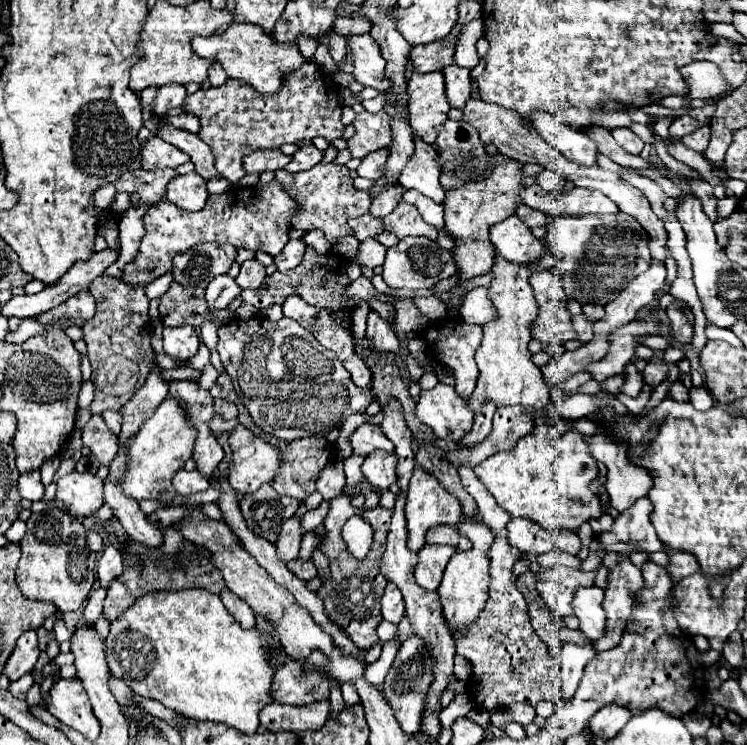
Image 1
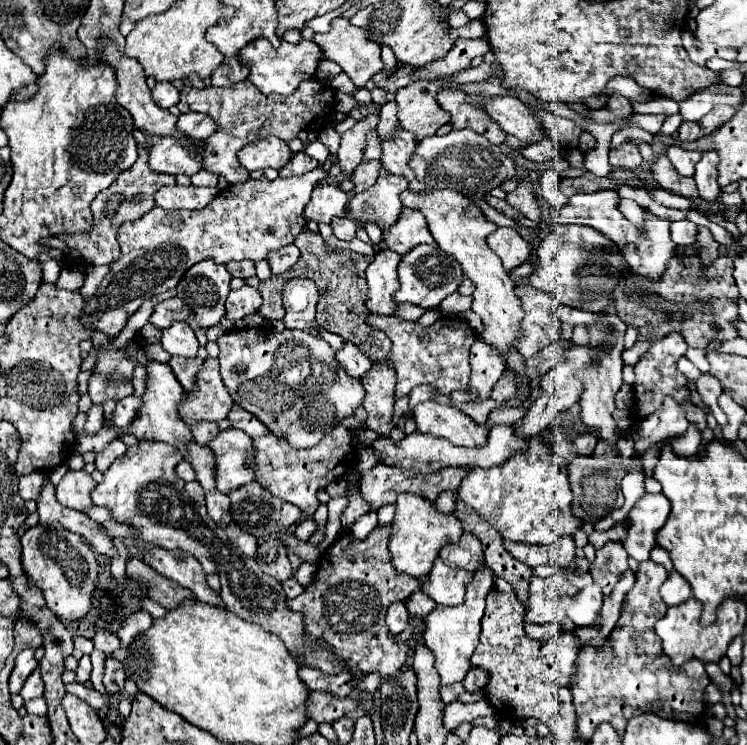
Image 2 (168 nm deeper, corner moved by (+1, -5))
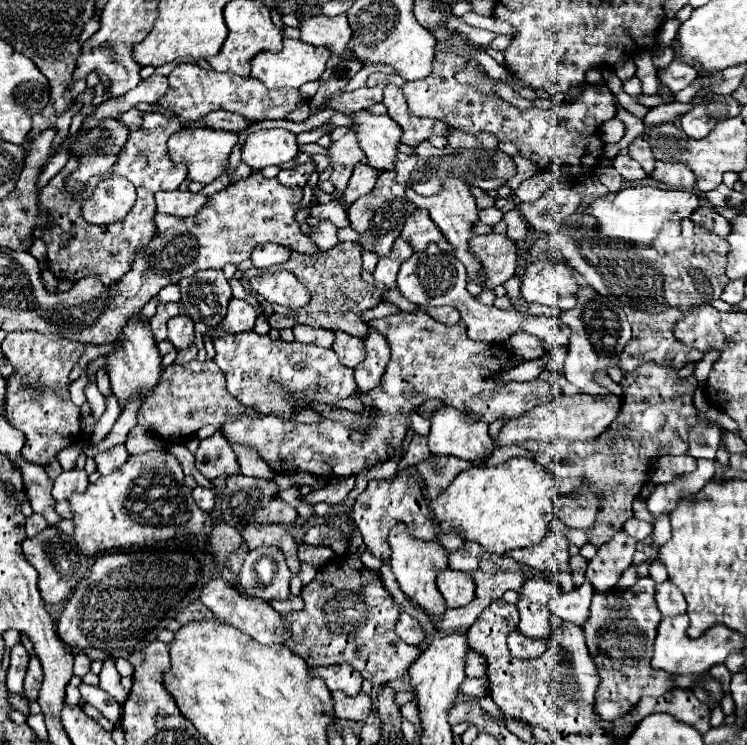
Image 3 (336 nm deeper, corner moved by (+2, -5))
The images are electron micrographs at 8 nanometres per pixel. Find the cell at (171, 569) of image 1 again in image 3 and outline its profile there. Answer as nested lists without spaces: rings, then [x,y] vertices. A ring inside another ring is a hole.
[[[104,661],[102,673],[100,673],[100,689],[104,689],[106,693],[110,693],[120,705],[126,701],[128,693],[122,689],[120,685],[120,673],[116,671],[116,665],[112,661]]]

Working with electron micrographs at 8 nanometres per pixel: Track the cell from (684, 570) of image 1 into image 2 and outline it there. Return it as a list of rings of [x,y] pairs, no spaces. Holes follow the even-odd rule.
[[[671,571],[665,579],[665,583],[661,585],[659,593],[667,605],[677,605],[691,597],[691,587],[683,575],[677,575],[677,571]]]

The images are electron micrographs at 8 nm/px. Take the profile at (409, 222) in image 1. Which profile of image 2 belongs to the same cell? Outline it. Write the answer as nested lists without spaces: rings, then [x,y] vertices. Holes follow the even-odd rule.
[[[403,209],[399,219],[389,229],[383,229],[383,241],[391,251],[397,251],[399,255],[405,255],[421,243],[435,245],[425,217],[415,209]]]

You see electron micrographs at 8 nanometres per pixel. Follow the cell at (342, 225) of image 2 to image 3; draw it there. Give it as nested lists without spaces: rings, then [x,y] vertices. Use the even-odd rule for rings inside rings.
[[[320,221],[316,227],[312,227],[312,243],[320,249],[320,251],[328,251],[332,249],[336,243],[338,243],[338,237],[336,237],[336,227],[332,227],[330,223],[324,223]]]

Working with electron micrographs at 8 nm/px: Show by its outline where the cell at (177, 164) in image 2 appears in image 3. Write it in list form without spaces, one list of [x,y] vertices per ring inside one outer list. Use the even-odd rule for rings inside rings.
[[[186,127],[184,131],[180,131],[180,135],[172,135],[172,139],[168,141],[168,151],[176,163],[184,161],[188,165],[188,179],[200,181],[206,185],[206,183],[212,183],[214,179],[218,179],[226,171],[230,153],[236,145],[238,145],[236,133],[214,131],[214,129],[206,129],[206,127],[196,127],[196,129]]]

